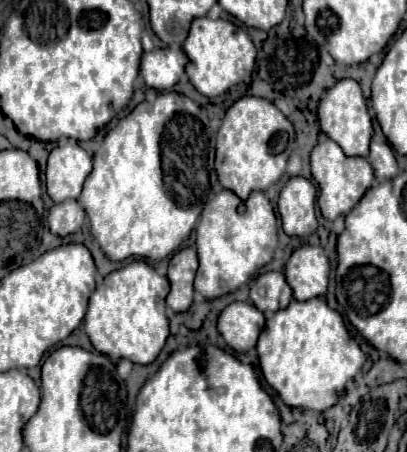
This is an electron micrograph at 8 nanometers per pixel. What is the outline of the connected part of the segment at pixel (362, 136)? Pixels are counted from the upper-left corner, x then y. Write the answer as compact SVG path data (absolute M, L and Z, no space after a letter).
M344 78L326 92L318 106L318 120L322 132L334 142L338 142L346 156L368 156L368 144L372 138L372 118L368 114L366 98L362 96L360 84L356 80Z

